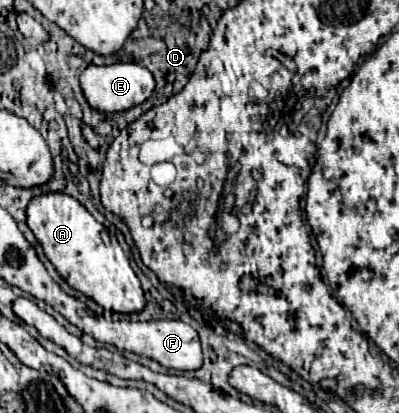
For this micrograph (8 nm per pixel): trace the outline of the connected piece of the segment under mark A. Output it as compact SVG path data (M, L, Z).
M44 193L32 197L26 215L26 223L42 245L48 261L70 287L94 299L108 311L134 313L144 309L144 291L126 253L120 245L112 245L106 227L100 225L82 203L64 193Z

